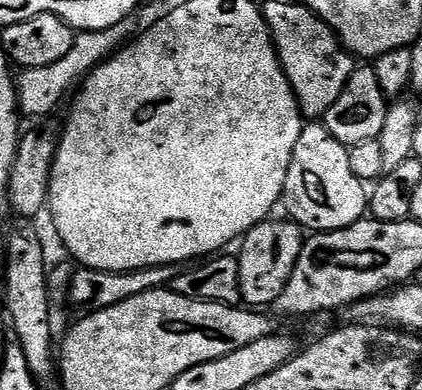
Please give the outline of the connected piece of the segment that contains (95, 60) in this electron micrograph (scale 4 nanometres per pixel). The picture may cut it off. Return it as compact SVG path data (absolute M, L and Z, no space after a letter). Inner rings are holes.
M129 18L118 22L118 26L110 26L106 30L94 30L93 32L77 31L74 38L74 46L70 46L70 51L59 62L53 62L51 66L23 69L19 73L16 86L16 99L21 113L25 117L51 117L48 115L63 102L64 95L68 91L71 93L87 77L88 73L94 71L99 64L104 63L117 49L129 43L137 35L138 27L136 28L134 21L135 19Z

